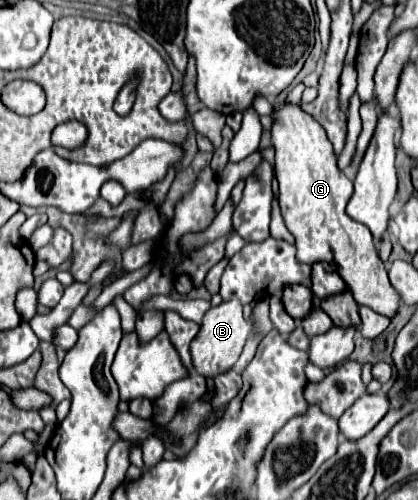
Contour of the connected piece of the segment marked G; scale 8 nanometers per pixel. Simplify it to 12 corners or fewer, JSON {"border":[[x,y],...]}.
{"border":[[300,105],[272,113],[280,209],[300,263],[326,261],[358,305],[402,303],[352,181]]}

